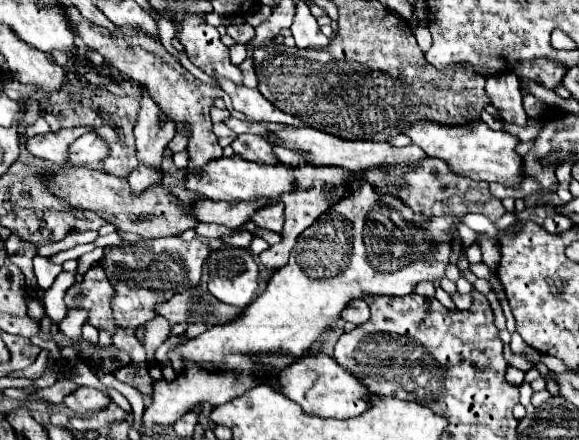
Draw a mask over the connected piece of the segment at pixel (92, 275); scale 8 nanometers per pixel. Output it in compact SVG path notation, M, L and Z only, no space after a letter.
M93 266L87 270L83 284L79 284L79 292L87 294L87 304L83 302L73 302L73 294L75 294L77 286L71 286L65 294L65 304L67 308L91 308L91 324L97 330L107 330L109 334L115 334L115 320L113 320L113 312L111 312L111 298L113 298L113 284L111 280L105 276L105 268L101 266Z

